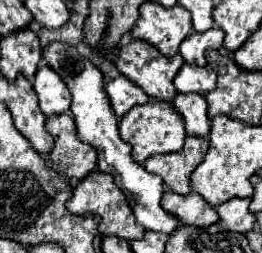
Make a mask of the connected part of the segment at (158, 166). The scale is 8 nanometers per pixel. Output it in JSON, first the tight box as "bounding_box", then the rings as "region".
{"bounding_box":[144,136,208,194],"region":[[[186,136],[186,144],[176,154],[150,156],[144,162],[144,168],[152,174],[158,174],[164,180],[164,186],[178,194],[190,192],[190,174],[204,160],[208,152],[208,140],[202,136]]]}

